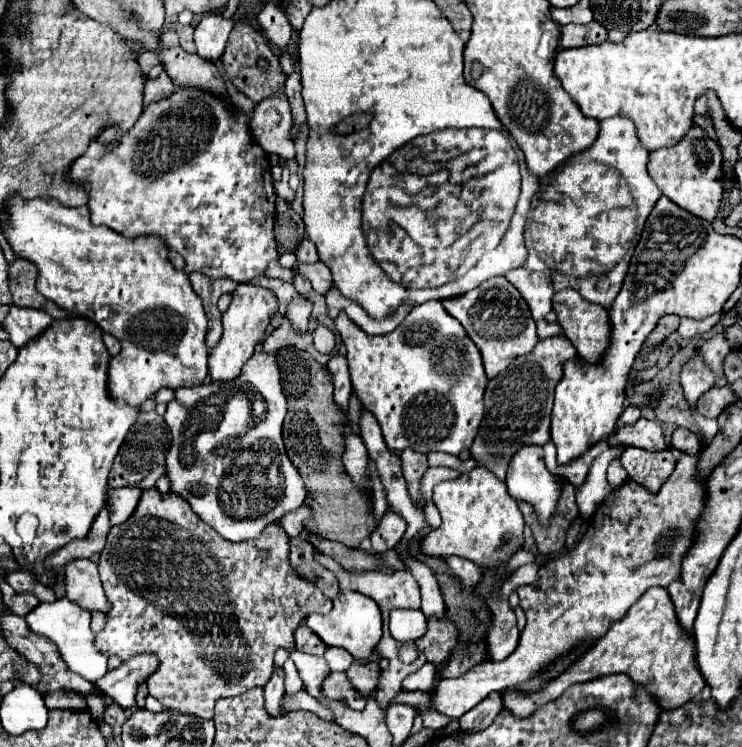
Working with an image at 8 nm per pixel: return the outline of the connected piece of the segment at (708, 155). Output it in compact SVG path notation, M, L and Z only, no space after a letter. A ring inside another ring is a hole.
M695 126L693 130L687 132L685 140L681 140L673 148L661 148L651 152L649 176L663 192L663 196L667 196L679 208L707 222L713 222L717 218L717 210L721 204L721 180L719 180L721 162L723 162L723 154L717 142L709 140L707 134L699 126Z

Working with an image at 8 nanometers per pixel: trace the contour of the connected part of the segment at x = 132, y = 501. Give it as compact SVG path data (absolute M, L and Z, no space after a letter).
M121 486L109 490L109 520L111 524L123 524L141 498L141 488L137 486Z

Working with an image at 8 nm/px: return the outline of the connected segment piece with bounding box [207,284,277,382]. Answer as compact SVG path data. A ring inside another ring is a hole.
M237 284L231 294L231 304L223 314L223 336L219 344L209 352L209 376L211 382L231 382L241 374L245 362L253 356L257 342L263 338L265 328L269 326L271 316L277 310L277 298L271 290L253 286L253 284Z

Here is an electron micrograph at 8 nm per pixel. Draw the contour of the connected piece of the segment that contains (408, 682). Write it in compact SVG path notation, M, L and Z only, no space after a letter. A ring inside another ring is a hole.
M425 664L421 666L417 672L409 674L403 682L401 682L401 690L403 692L431 692L433 684L435 684L435 668L433 664Z

